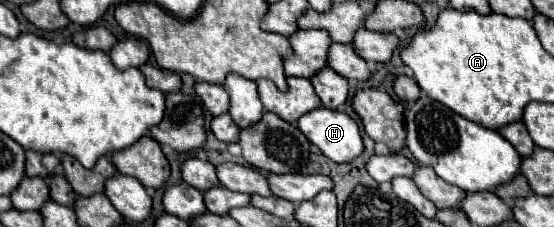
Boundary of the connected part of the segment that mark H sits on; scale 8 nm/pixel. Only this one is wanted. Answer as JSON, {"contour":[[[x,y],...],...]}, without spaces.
{"contour":[[[316,107],[298,119],[298,129],[334,163],[348,163],[364,149],[358,125],[342,111]]]}

